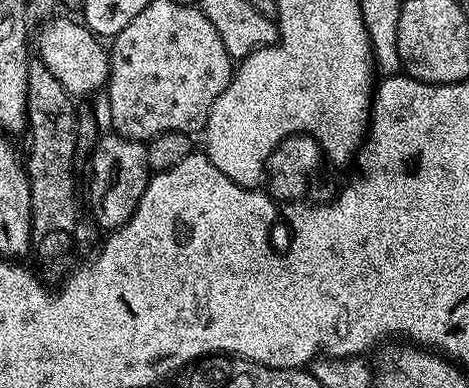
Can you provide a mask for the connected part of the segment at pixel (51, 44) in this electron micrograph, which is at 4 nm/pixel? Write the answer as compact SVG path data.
M51 18L38 39L38 57L62 81L62 85L68 90L69 95L94 94L96 90L103 88L108 82L108 57L109 48L104 47L99 38L93 35L91 29L85 27L83 22L72 19Z

